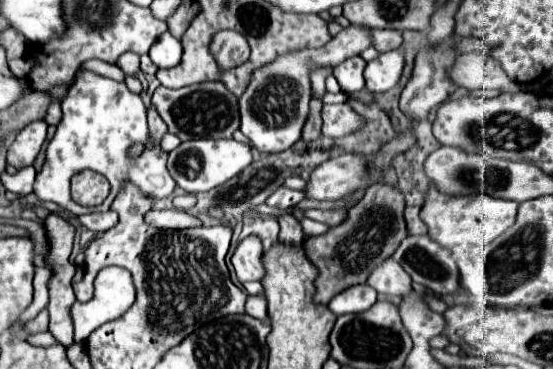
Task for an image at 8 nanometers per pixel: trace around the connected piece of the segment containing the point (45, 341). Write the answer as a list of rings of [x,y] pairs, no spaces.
[[[49,332],[31,334],[31,336],[27,338],[27,342],[29,342],[29,344],[33,344],[33,346],[51,346],[51,344],[57,344],[57,340],[55,340]]]

